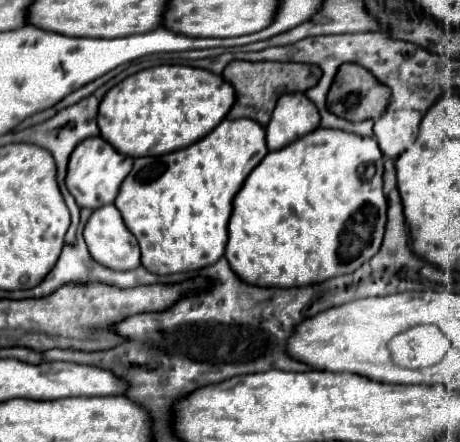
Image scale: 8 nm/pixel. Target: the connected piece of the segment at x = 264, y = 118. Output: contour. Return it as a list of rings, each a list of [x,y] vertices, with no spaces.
[[[231,62],[225,72],[223,78],[233,84],[237,100],[235,106],[231,108],[231,112],[227,114],[229,120],[237,120],[237,118],[251,118],[255,122],[259,122],[261,126],[267,126],[271,120],[271,112],[277,104],[277,100],[287,94],[287,92],[307,92],[309,88],[313,88],[319,78],[321,78],[321,70],[313,64],[283,64],[283,62]]]

